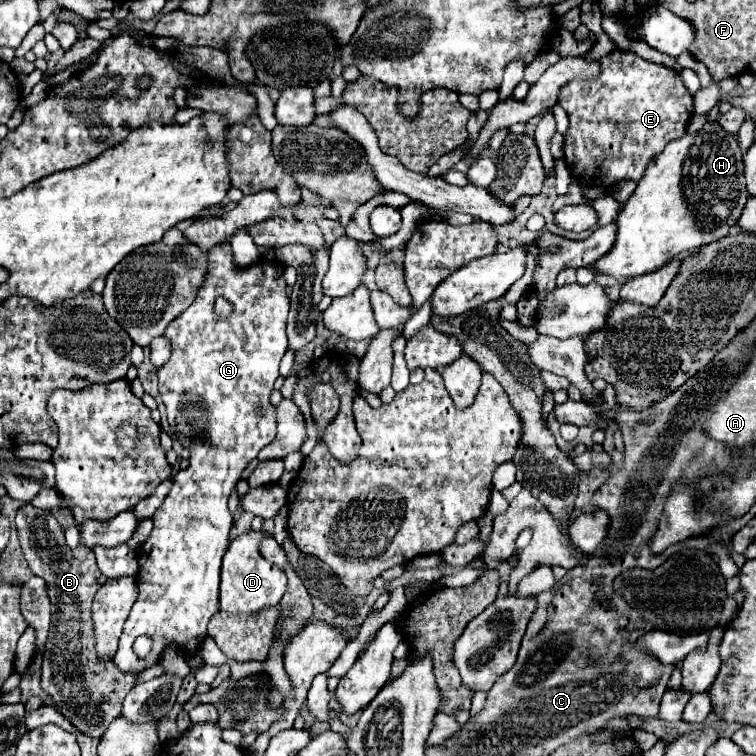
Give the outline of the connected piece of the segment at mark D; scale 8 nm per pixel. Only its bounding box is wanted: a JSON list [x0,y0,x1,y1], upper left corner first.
[220,531,286,613]

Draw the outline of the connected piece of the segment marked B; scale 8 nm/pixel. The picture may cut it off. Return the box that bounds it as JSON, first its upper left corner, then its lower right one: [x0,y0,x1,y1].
[16,523,140,737]

